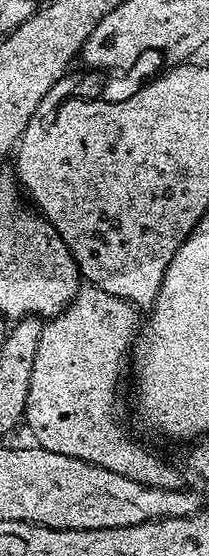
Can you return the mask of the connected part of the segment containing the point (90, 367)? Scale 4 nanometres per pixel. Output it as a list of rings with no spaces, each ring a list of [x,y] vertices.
[[[87,285],[79,290],[75,300],[60,315],[52,315],[44,322],[37,358],[33,361],[33,377],[29,377],[29,397],[23,414],[25,427],[35,438],[32,439],[34,446],[49,449],[49,453],[77,457],[153,489],[182,491],[188,486],[188,476],[133,443],[123,433],[115,416],[115,386],[119,383],[119,370],[125,367],[125,360],[137,338],[135,315],[137,309],[133,304],[126,303],[121,297],[113,297],[99,287]]]

